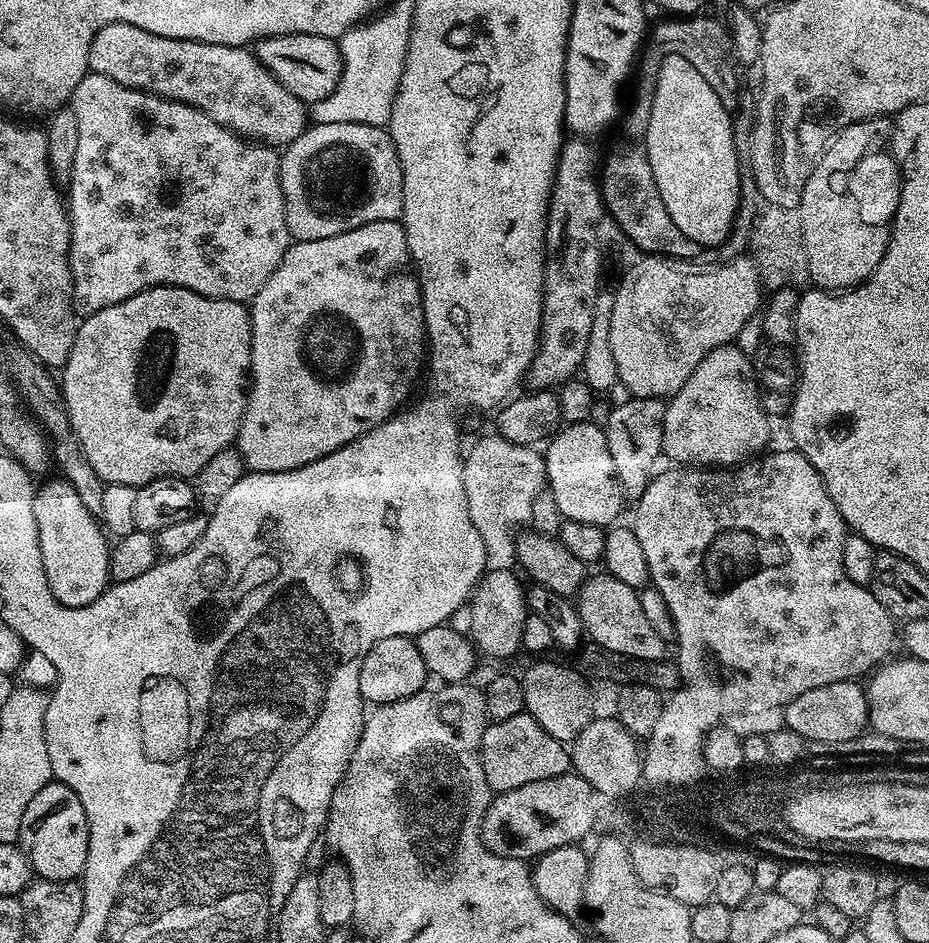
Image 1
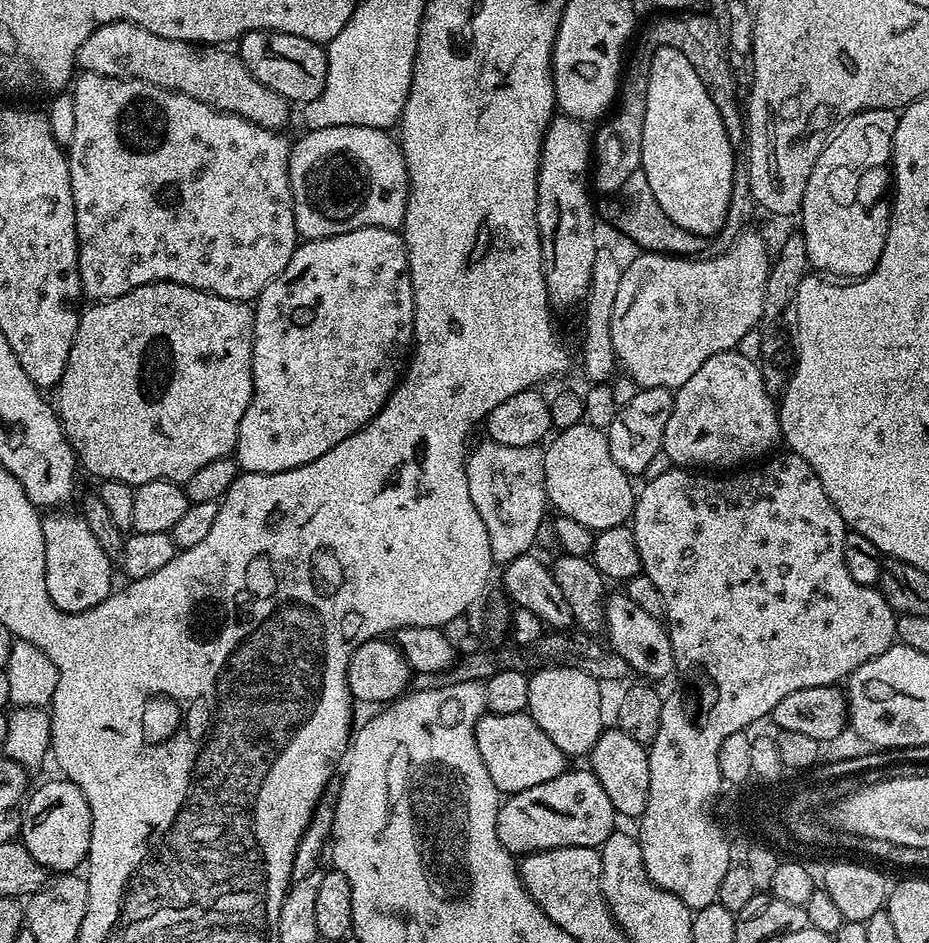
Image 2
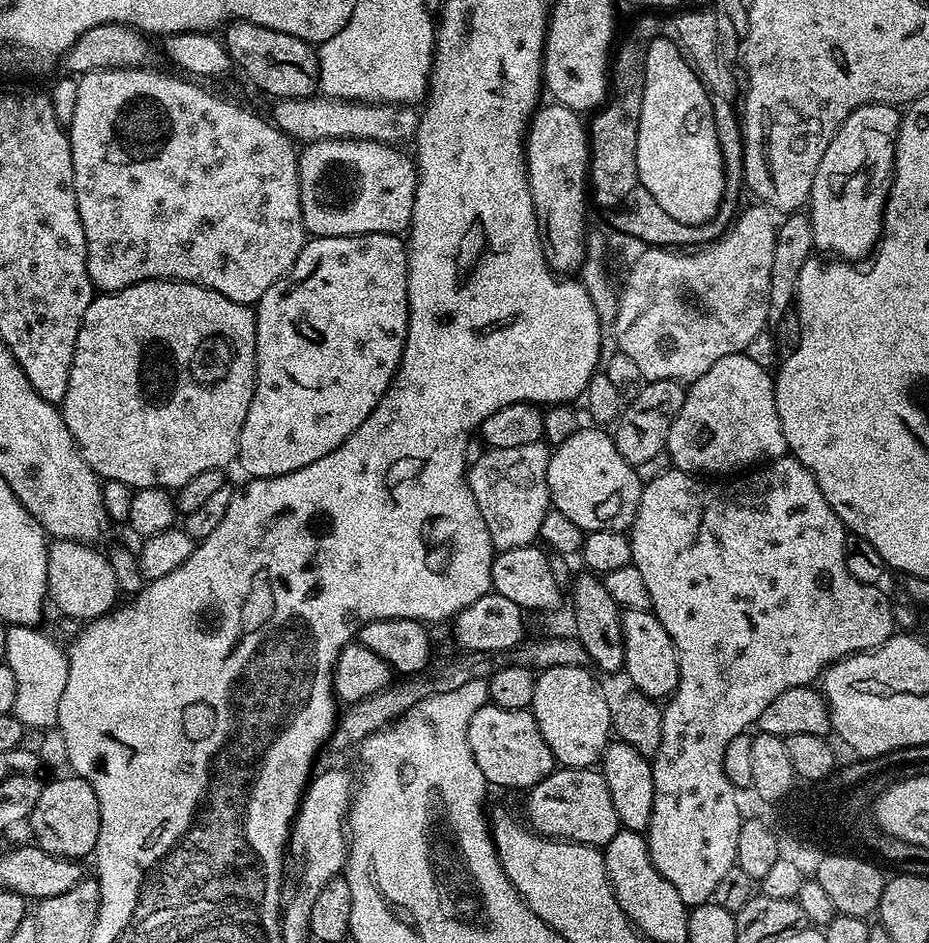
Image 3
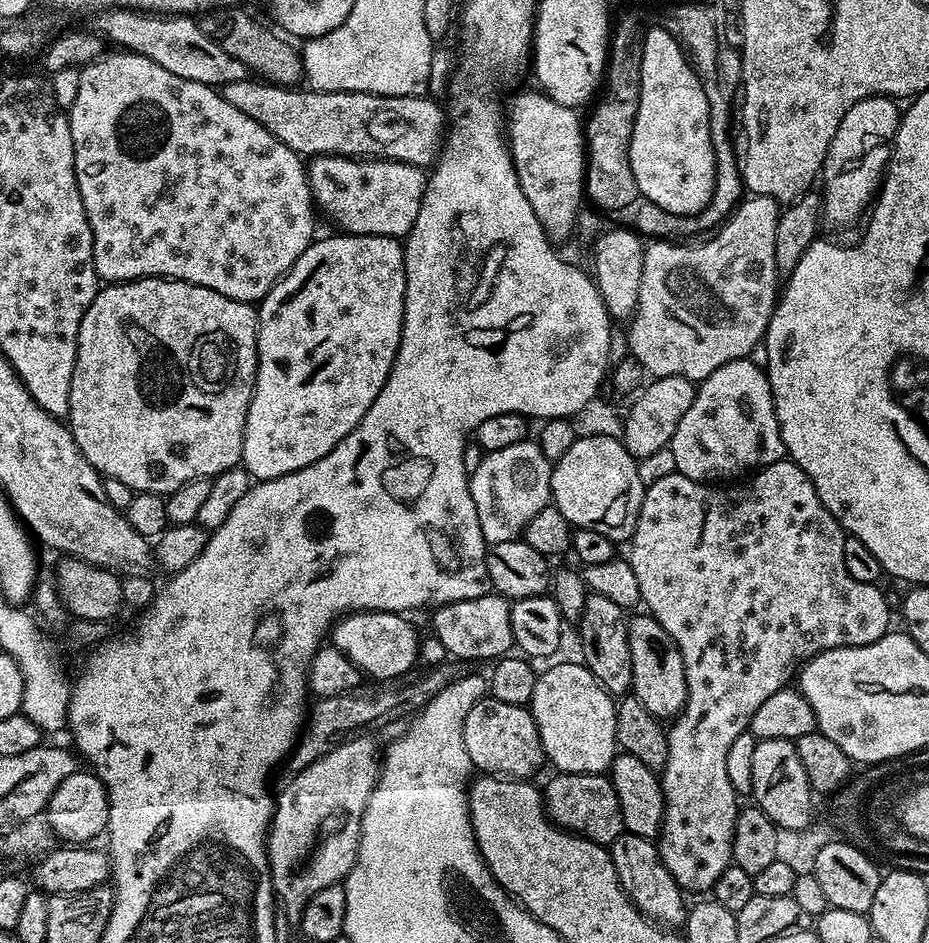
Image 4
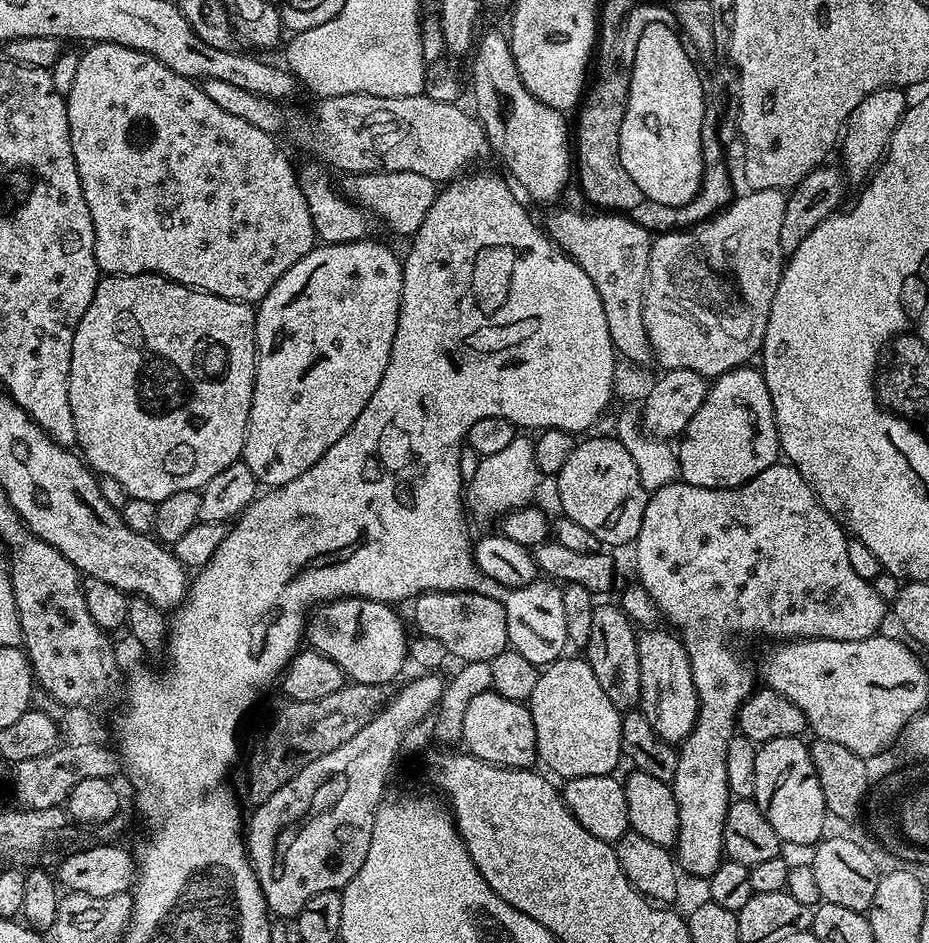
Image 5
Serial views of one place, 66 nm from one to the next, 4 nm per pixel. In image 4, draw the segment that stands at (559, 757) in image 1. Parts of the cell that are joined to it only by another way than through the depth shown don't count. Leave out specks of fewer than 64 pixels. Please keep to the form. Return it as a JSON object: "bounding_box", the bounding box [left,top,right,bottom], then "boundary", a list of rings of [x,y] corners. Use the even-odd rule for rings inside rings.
{"bounding_box":[464,698,545,778],"boundary":[[[491,698],[480,700],[474,710],[466,714],[464,737],[472,767],[481,773],[505,778],[532,778],[540,767],[545,767],[542,738],[531,711],[525,705],[498,702]]]}

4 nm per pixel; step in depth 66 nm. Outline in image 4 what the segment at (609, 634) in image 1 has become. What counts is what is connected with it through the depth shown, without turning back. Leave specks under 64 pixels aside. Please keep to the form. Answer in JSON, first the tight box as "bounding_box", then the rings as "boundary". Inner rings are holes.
{"bounding_box":[628,614,686,722],"boundary":[[[647,614],[631,617],[628,620],[628,641],[630,642],[630,662],[632,663],[631,695],[636,697],[650,714],[654,714],[661,722],[671,721],[679,716],[686,702],[686,670],[682,662],[682,654],[662,630],[662,626],[654,617]]]}

